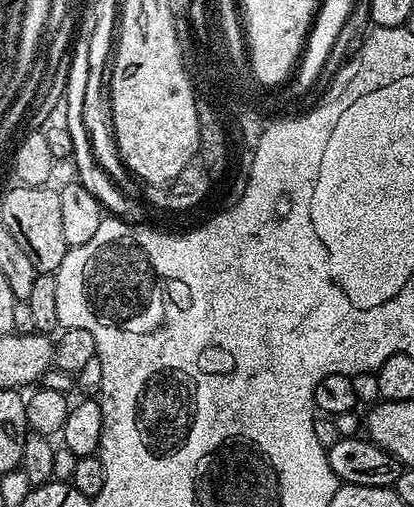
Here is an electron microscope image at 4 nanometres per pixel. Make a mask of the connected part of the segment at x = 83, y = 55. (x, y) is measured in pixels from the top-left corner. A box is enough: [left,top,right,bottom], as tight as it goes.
[63,30,147,223]

